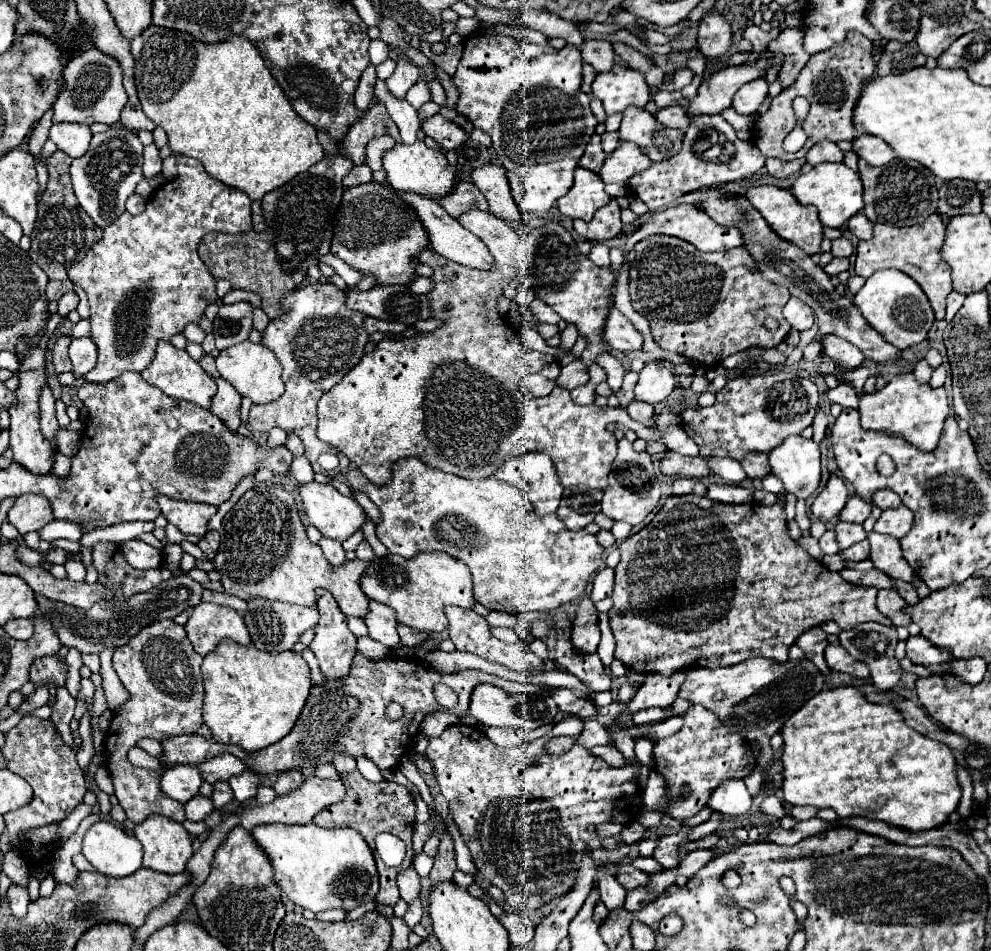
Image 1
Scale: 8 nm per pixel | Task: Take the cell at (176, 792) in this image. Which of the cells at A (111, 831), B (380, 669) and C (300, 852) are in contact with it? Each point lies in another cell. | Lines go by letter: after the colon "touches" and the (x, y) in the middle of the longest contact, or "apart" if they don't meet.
A: apart
B: touches (180, 763)
C: apart

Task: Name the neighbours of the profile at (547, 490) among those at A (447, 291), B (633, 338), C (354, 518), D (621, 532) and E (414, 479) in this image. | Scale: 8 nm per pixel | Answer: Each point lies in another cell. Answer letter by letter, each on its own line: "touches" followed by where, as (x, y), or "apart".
A: touches (543, 453)
B: apart
C: apart
D: apart
E: touches (524, 494)

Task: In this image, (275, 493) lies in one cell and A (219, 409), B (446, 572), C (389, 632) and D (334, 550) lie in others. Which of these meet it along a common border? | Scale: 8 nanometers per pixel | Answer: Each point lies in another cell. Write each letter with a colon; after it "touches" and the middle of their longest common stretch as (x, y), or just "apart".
A: apart
B: touches (360, 585)
C: touches (368, 609)
D: touches (327, 558)

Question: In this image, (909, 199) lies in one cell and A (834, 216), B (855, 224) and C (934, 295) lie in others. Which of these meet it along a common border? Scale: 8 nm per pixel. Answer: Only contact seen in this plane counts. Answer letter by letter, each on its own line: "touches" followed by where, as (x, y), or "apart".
A: touches (862, 189)
B: touches (867, 217)
C: touches (904, 225)

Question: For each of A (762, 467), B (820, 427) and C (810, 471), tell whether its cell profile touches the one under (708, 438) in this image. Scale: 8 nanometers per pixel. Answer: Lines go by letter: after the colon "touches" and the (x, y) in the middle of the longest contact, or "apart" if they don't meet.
A: touches (754, 452)
B: touches (814, 417)
C: touches (784, 441)

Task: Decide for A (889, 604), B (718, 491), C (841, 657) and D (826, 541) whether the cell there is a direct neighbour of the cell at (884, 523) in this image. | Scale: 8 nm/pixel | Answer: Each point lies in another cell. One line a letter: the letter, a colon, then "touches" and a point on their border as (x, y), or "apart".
A: apart
B: apart
C: apart
D: apart

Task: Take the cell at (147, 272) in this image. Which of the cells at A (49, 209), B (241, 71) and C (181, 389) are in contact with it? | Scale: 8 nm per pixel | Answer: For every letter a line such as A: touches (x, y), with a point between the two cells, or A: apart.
A: touches (81, 258)
B: touches (213, 178)
C: touches (155, 353)

